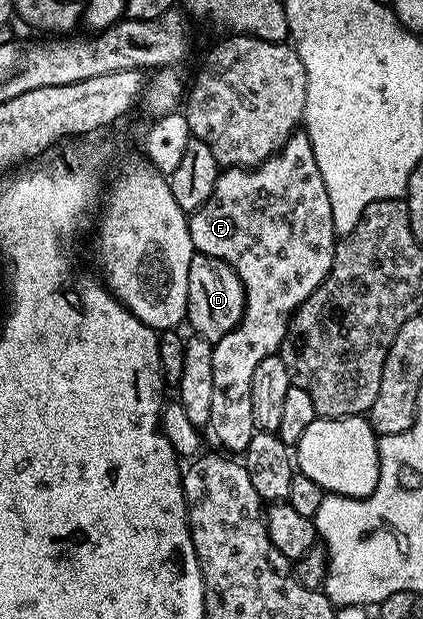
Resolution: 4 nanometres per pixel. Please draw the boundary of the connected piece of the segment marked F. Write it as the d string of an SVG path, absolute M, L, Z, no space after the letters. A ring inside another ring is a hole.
M301 129L294 131L292 137L270 159L263 161L257 167L248 169L244 167L224 168L217 176L211 197L207 197L207 201L199 210L188 216L188 221L194 252L210 255L216 259L221 259L227 265L231 265L231 269L235 269L239 281L245 287L245 312L239 325L235 329L231 329L231 333L224 335L218 343L213 344L211 369L215 372L215 394L211 396L211 417L208 426L208 430L213 431L214 437L226 447L226 449L224 448L226 452L243 453L247 449L247 445L251 445L251 437L255 430L251 417L251 377L255 373L255 368L259 366L259 361L263 361L263 357L271 357L280 352L281 342L287 333L291 317L297 312L299 305L303 305L303 301L307 301L307 297L311 297L311 293L315 293L318 285L328 277L333 264L333 251L337 248L339 236L334 231L331 221L331 200L327 197L327 185L323 185L323 173L319 173L319 161L315 161L315 149L311 149L308 135Z

